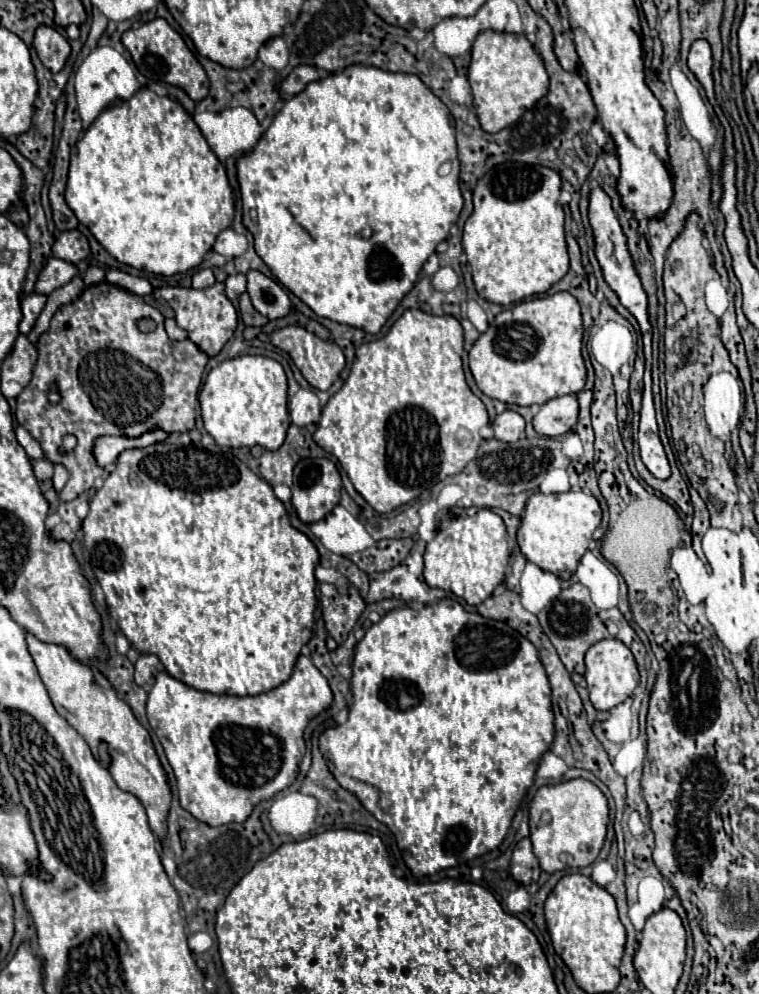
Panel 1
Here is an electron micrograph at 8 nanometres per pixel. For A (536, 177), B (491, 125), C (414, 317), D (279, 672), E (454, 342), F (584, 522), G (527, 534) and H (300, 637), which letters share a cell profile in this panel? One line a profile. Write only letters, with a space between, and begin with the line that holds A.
A
B
C E
D H
F G

